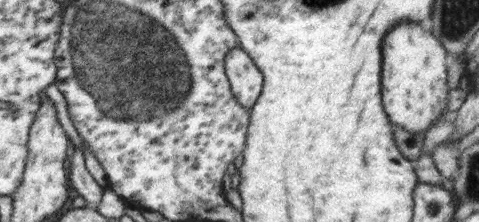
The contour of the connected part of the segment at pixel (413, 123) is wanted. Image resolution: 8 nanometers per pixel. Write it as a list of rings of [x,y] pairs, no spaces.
[[[401,22],[383,38],[383,66],[381,74],[382,104],[392,124],[411,133],[426,130],[447,112],[447,76],[449,56],[429,30],[415,22]]]

